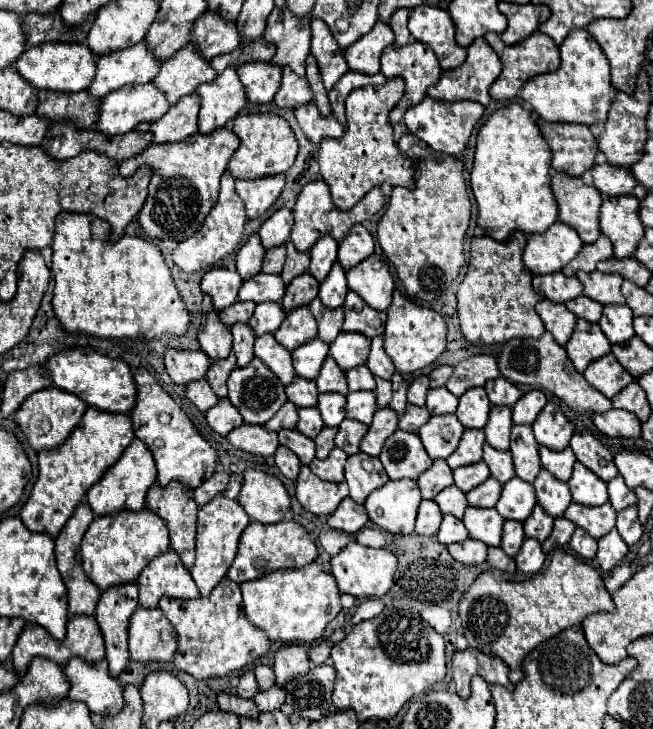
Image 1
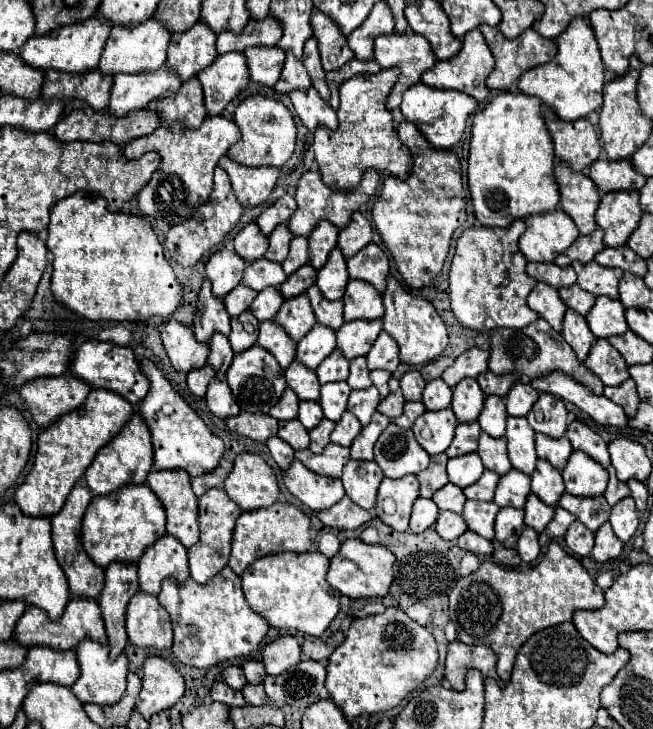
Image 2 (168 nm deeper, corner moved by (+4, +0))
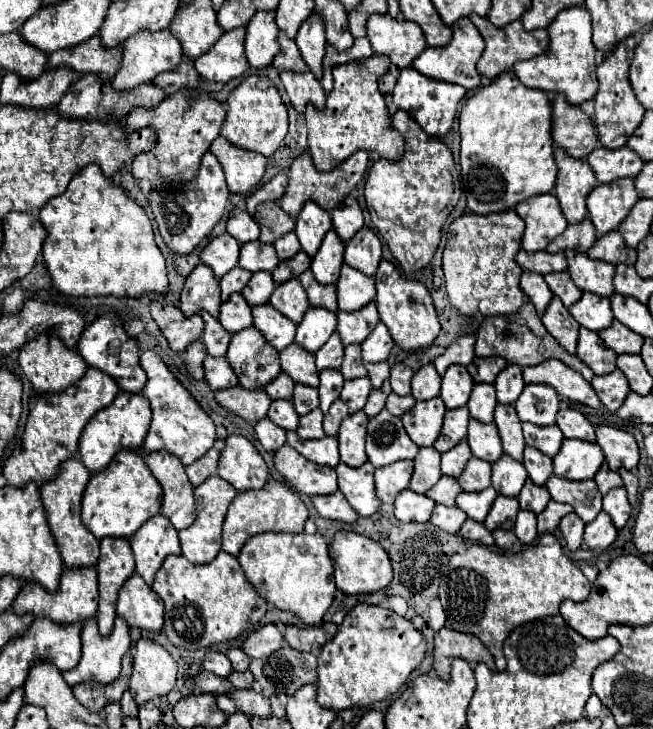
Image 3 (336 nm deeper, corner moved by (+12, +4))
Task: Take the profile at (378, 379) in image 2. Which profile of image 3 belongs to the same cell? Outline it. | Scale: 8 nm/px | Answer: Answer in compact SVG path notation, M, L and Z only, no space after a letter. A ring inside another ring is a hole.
M380 361L380 363L366 363L368 369L368 377L372 381L372 387L380 387L388 377L390 377L390 365L388 361Z

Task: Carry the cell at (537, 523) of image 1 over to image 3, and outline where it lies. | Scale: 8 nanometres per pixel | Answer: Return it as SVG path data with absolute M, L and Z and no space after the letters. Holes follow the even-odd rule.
M526 479L524 487L518 495L518 501L520 501L520 509L528 509L528 511L534 511L538 515L548 505L550 495L548 495L546 487L538 487L530 479Z

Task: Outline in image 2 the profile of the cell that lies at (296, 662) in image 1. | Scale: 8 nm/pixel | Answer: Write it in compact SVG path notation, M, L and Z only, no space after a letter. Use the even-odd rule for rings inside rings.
M284 635L266 645L262 651L262 663L268 675L280 675L288 667L296 667L302 659L302 649L292 635Z

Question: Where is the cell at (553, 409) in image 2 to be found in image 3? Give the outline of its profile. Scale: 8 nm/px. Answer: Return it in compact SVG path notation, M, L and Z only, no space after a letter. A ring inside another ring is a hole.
M532 383L526 385L522 395L516 399L514 407L522 421L530 421L534 425L552 425L556 423L560 397L552 387Z

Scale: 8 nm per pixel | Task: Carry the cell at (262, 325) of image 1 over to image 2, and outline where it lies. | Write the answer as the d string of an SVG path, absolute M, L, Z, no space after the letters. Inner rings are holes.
M270 287L268 291L260 291L256 295L256 299L252 301L252 315L262 323L262 321L270 321L276 317L278 309L282 307L284 303L284 297L280 295L280 291L276 287Z

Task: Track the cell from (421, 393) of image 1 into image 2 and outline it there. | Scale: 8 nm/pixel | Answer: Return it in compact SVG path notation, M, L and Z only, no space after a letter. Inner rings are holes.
M412 369L400 379L400 387L402 387L402 393L404 393L406 401L420 401L422 399L422 391L426 387L426 381L422 379L420 371Z

